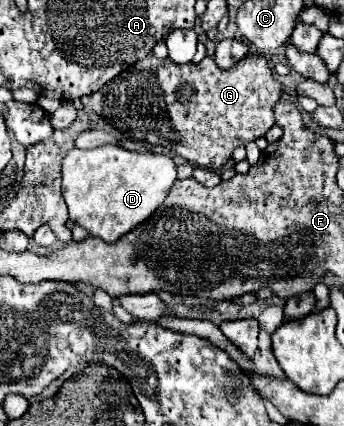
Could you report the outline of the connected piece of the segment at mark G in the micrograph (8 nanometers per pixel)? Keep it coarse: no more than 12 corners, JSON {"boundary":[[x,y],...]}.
{"boundary":[[154,54],[84,108],[134,140],[222,168],[268,132],[282,86],[250,54]]}

